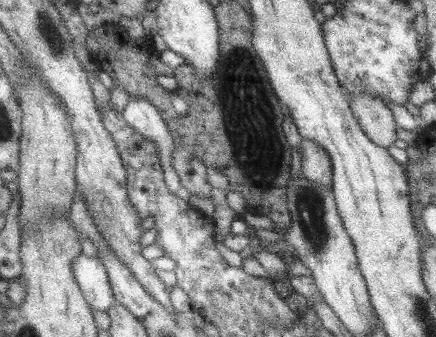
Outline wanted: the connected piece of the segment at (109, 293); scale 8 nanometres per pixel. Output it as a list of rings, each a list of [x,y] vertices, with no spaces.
[[[81,255],[73,265],[79,286],[93,309],[105,311],[117,305],[109,271],[99,257]]]

